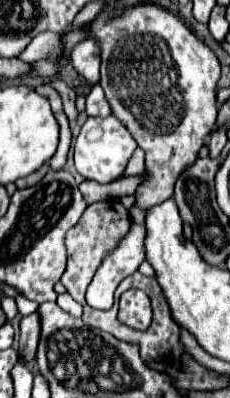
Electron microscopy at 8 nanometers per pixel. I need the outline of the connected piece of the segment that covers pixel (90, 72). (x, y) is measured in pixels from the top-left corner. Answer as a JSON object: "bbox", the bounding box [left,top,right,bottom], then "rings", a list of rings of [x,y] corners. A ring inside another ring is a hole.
{"bbox":[72,38,100,84],"rings":[[[88,38],[74,46],[72,66],[90,84],[96,84],[100,80],[100,46],[94,38]]]}

